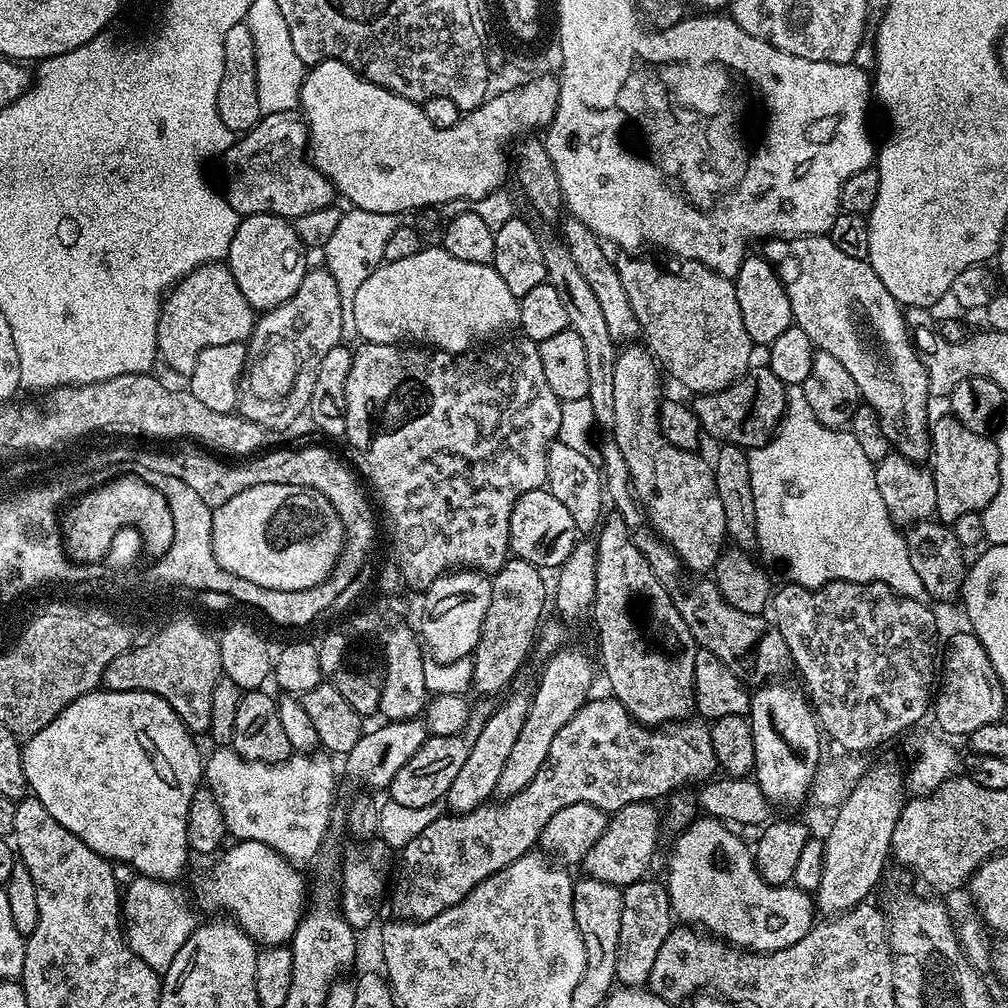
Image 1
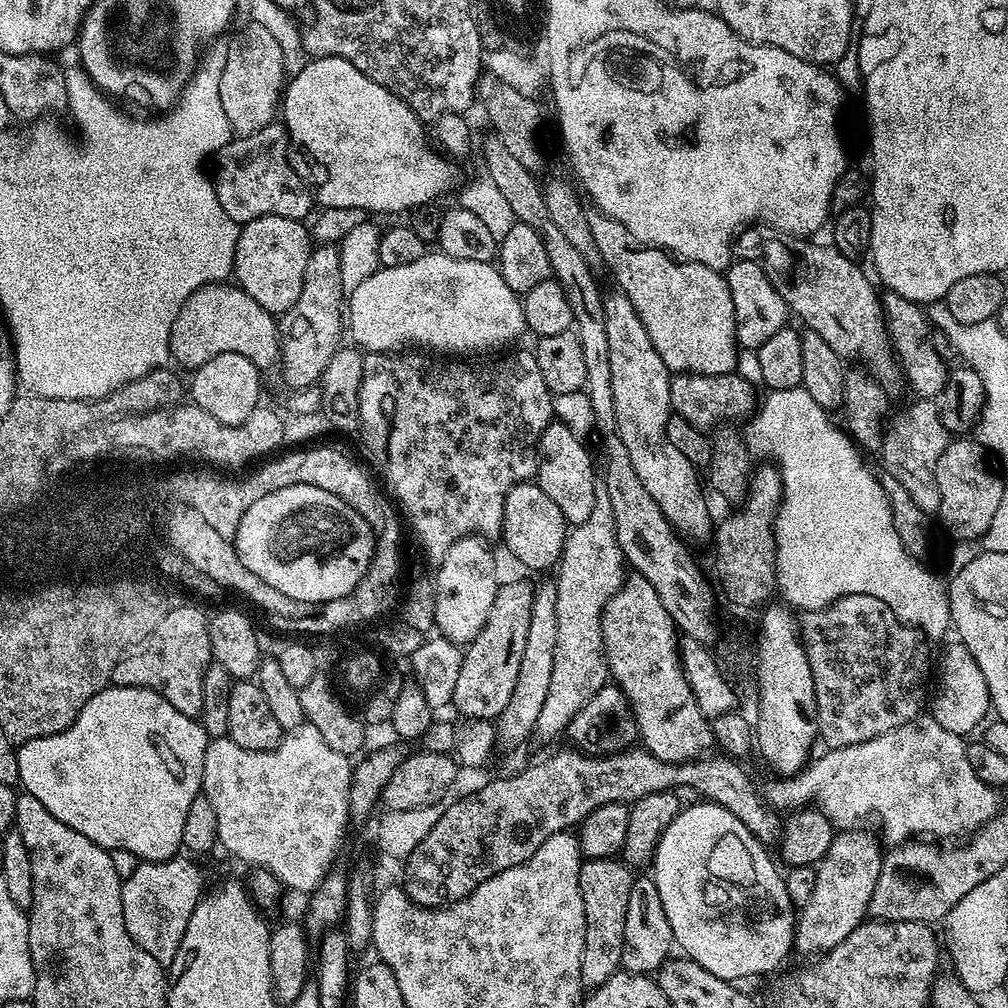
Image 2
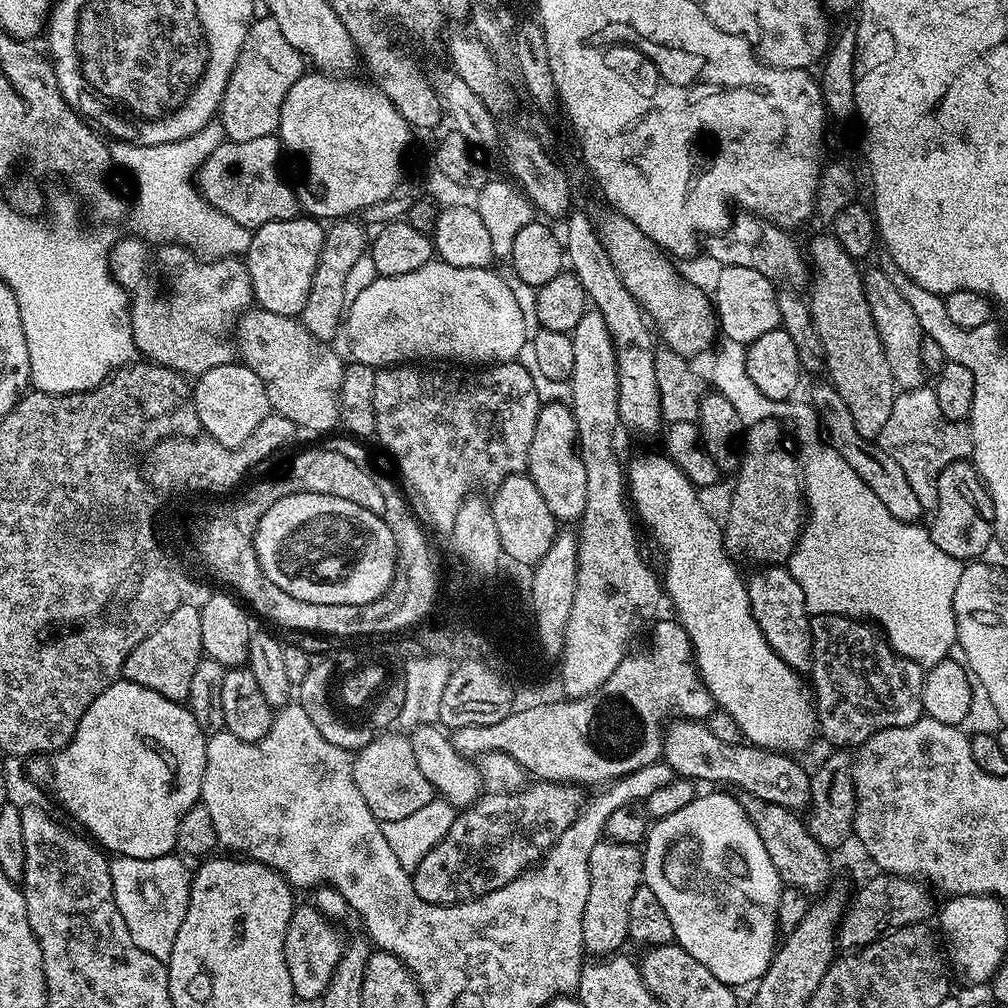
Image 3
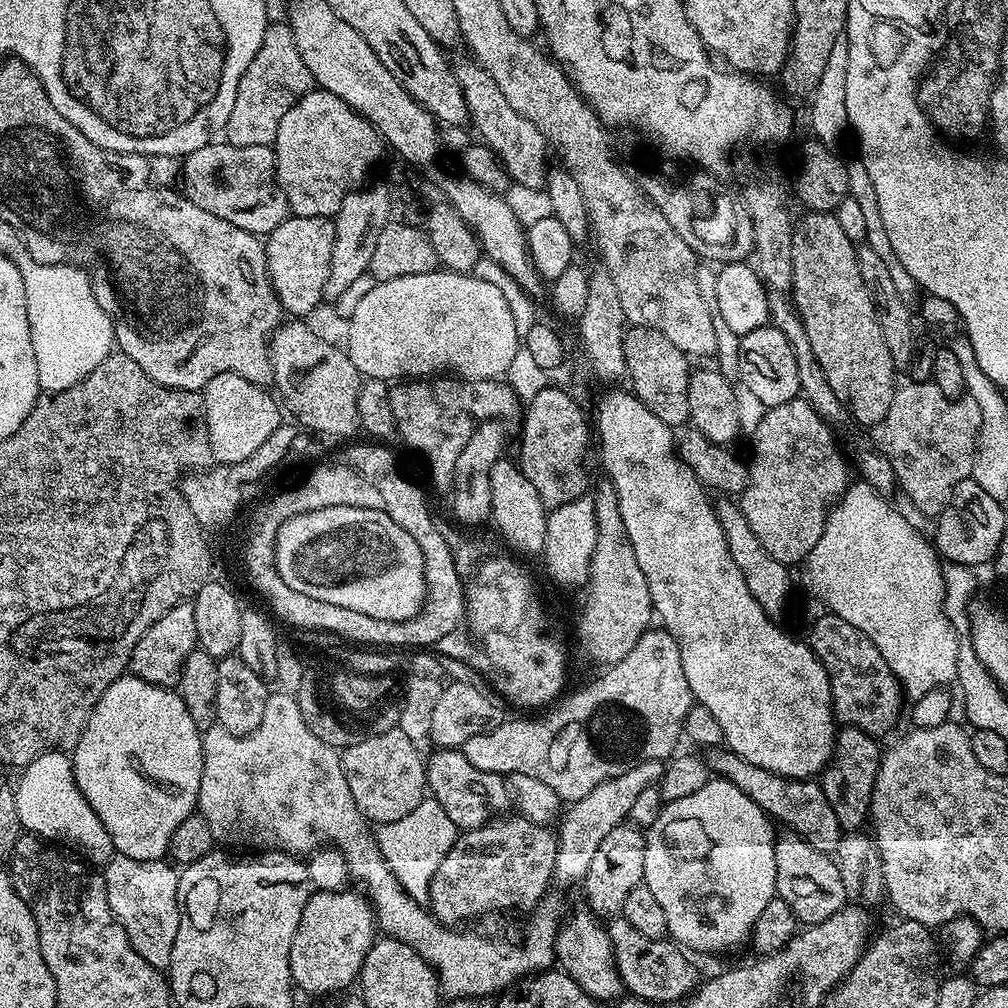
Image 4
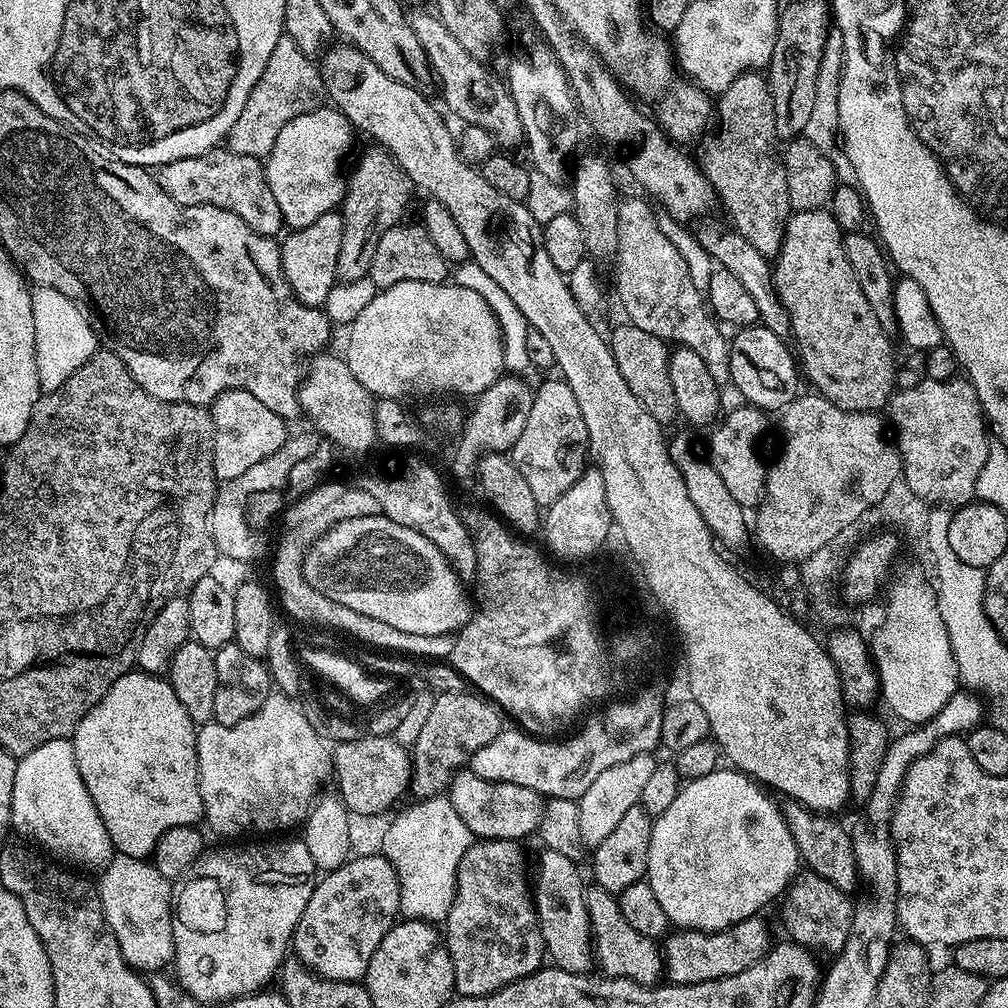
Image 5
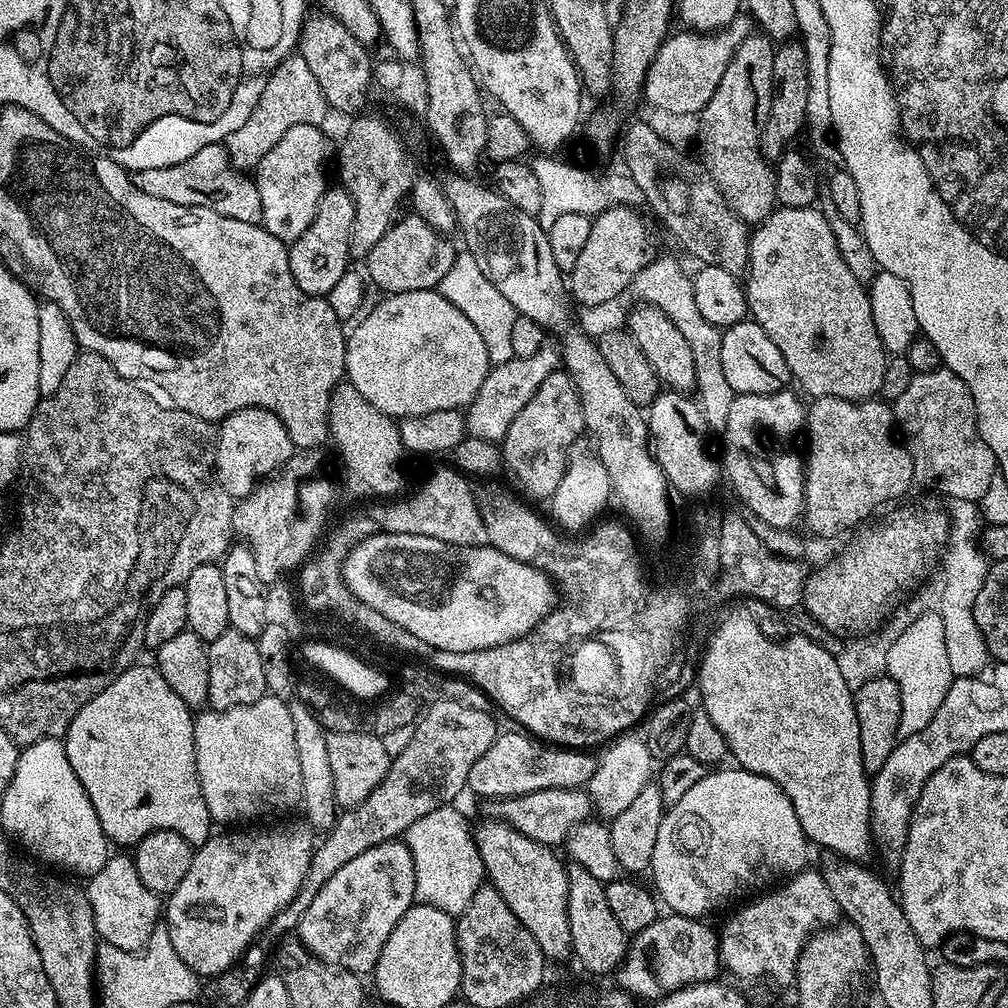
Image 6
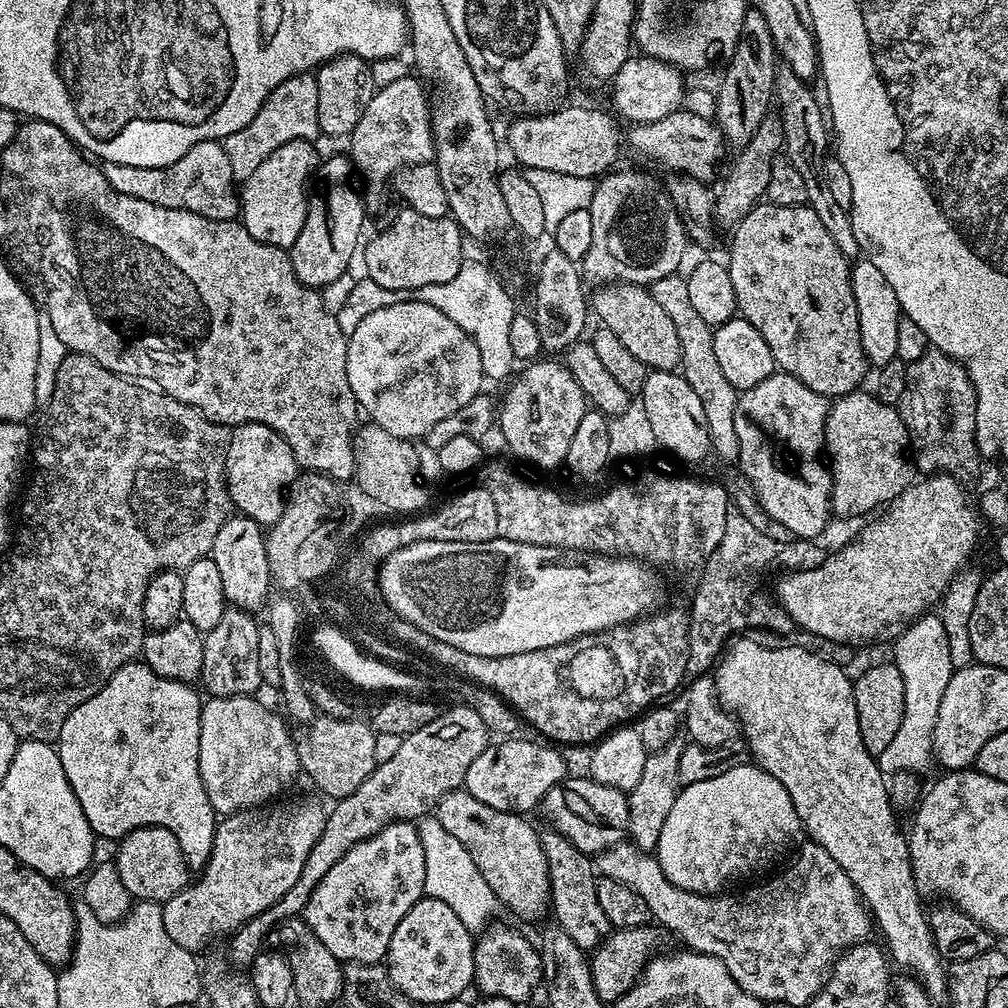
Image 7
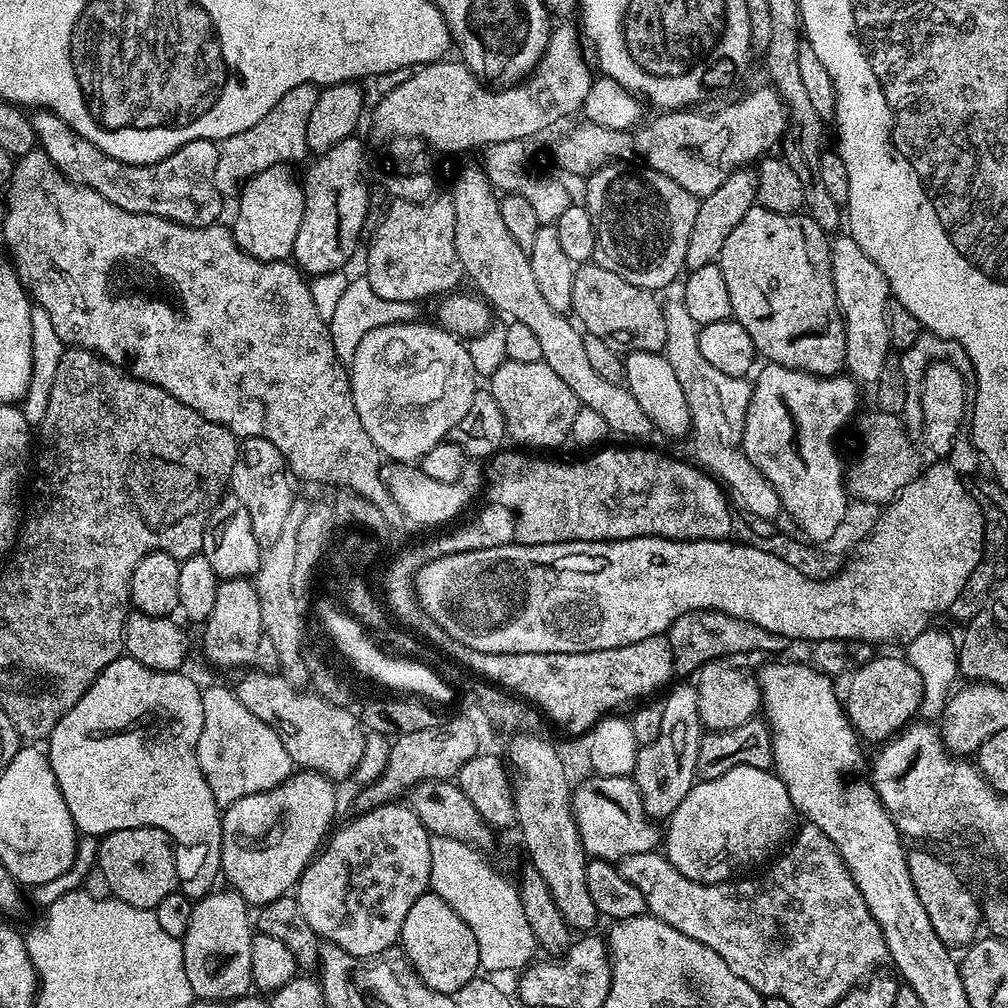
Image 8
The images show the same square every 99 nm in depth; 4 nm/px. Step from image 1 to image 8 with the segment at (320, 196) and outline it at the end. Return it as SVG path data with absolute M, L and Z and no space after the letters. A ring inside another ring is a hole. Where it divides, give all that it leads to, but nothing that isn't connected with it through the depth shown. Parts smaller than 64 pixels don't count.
M36 110L31 113L30 119L36 131L39 147L43 148L44 153L54 162L54 166L58 166L61 174L67 180L73 180L75 184L81 184L102 194L102 198L106 198L106 202L114 202L114 206L122 206L122 210L130 210L134 214L150 214L158 218L173 220L179 224L203 226L217 223L219 216L216 215L219 214L220 203L222 203L220 191L214 184L214 170L218 170L217 141L186 142L186 146L174 150L156 164L127 164L118 158L110 158L110 154L98 150L98 146L94 146L94 142L82 138L82 134L78 134L70 125L62 122L62 118L58 114L47 110Z

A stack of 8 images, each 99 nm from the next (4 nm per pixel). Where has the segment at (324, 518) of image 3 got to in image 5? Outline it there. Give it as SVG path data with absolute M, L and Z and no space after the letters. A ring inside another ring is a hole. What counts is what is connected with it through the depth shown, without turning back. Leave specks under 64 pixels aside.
M384 516L348 518L322 534L304 555L304 574L310 586L326 598L342 603L353 610L384 622L394 631L406 634L442 635L456 634L474 615L474 607L468 601L465 581L430 538L398 526L398 522Z

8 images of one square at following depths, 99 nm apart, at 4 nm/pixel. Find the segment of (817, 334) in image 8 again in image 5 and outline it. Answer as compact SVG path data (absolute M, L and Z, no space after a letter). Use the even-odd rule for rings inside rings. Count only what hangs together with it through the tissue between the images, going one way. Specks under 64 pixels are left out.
M815 208L814 210L802 210L801 212L793 212L792 215L788 217L788 225L784 227L784 237L782 238L780 250L776 253L774 257L772 282L776 287L776 294L780 299L782 306L784 306L788 311L788 317L790 318L790 326L792 327L792 340L794 341L794 352L795 355L798 357L799 367L802 369L803 375L806 377L806 380L806 375L808 375L809 382L812 383L814 387L816 387L813 389L815 389L815 391L819 393L819 395L824 396L834 406L838 406L839 408L841 408L842 410L846 410L847 412L876 412L877 410L883 409L894 395L897 361L894 359L894 356L892 360L892 344L890 341L888 341L891 340L889 333L884 332L882 330L882 326L878 322L878 318L874 318L874 310L870 310L870 302L866 302L866 294L862 294L862 286L858 286L858 278L854 278L854 270L850 270L850 261L848 261L848 259L846 258L846 250L844 249L844 237L845 233L841 232L840 227L838 226L838 222L834 222L832 213L825 210L824 208Z

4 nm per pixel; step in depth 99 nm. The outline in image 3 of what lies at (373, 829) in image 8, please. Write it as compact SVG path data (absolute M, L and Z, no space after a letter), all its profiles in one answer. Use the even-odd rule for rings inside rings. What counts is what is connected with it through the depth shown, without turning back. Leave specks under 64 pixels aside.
M312 902L293 907L290 926L286 930L286 970L290 970L290 982L294 982L297 1001L319 1001L326 990L338 962L344 954L345 937L340 937L339 927L333 926Z

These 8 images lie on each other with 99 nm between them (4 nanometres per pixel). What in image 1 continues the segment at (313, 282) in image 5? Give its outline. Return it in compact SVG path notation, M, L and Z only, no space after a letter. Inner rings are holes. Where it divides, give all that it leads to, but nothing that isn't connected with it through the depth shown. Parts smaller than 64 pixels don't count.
M259 212L256 216L245 216L234 230L230 250L226 257L227 275L238 282L238 290L253 305L275 306L286 302L298 290L302 282L305 245L301 233L291 228L282 216L272 216L269 212Z

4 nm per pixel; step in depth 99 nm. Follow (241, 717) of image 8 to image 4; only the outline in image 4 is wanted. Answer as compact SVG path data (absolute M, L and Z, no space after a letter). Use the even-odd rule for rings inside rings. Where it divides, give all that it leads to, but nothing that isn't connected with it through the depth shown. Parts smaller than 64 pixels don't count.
M273 691L266 702L266 715L262 726L249 736L231 736L225 728L214 727L203 733L204 765L200 783L198 812L210 822L210 830L221 845L257 844L260 850L289 852L291 856L307 857L321 846L339 849L345 856L349 877L364 883L363 891L370 901L379 931L385 937L401 940L411 946L436 972L440 980L440 990L448 998L477 998L504 992L515 980L523 981L533 974L539 974L553 967L557 959L556 933L562 923L562 915L554 905L544 902L527 917L524 937L515 944L512 940L495 940L480 932L460 932L459 927L449 926L436 919L425 905L414 902L406 890L394 878L386 858L380 853L369 821L354 804L350 786L346 786L346 774L342 770L341 753L326 746L322 738L317 738L314 730L306 726L302 710L295 695L290 692Z

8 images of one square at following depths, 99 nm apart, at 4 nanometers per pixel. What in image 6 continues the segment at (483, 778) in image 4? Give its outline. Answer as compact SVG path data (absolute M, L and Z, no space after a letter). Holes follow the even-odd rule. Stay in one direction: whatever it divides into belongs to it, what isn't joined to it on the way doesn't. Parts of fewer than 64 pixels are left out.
M547 788L521 796L505 796L487 801L487 815L494 820L505 820L514 830L549 846L560 846L569 834L593 815L592 797L579 788Z

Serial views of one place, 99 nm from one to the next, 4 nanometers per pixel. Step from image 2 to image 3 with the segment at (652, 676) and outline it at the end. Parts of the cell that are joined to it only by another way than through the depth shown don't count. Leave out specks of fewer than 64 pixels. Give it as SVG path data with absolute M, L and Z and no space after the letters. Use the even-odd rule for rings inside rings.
M676 718L667 725L662 760L663 763L670 765L677 777L693 782L705 780L708 786L741 788L744 796L762 798L762 802L774 802L774 806L804 810L812 803L810 798L812 778L809 769L804 769L796 761L799 759L783 752L756 748L747 742L739 744L718 742L718 738L710 734L707 723L698 720Z

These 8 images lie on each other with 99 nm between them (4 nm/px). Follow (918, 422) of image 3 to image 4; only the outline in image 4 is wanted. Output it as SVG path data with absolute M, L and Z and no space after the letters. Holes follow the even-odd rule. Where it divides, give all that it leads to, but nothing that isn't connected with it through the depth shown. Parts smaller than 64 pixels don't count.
M904 382L897 387L884 421L875 425L874 444L894 466L899 491L908 495L918 511L936 518L948 505L958 482L971 477L981 426L982 410L972 396L953 399L934 383Z

